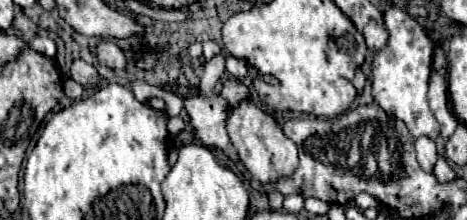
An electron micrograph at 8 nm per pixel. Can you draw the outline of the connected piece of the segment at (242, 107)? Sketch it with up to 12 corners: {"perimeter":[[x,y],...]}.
{"perimeter":[[250,100],[228,112],[228,136],[262,184],[290,178],[298,148]]}

